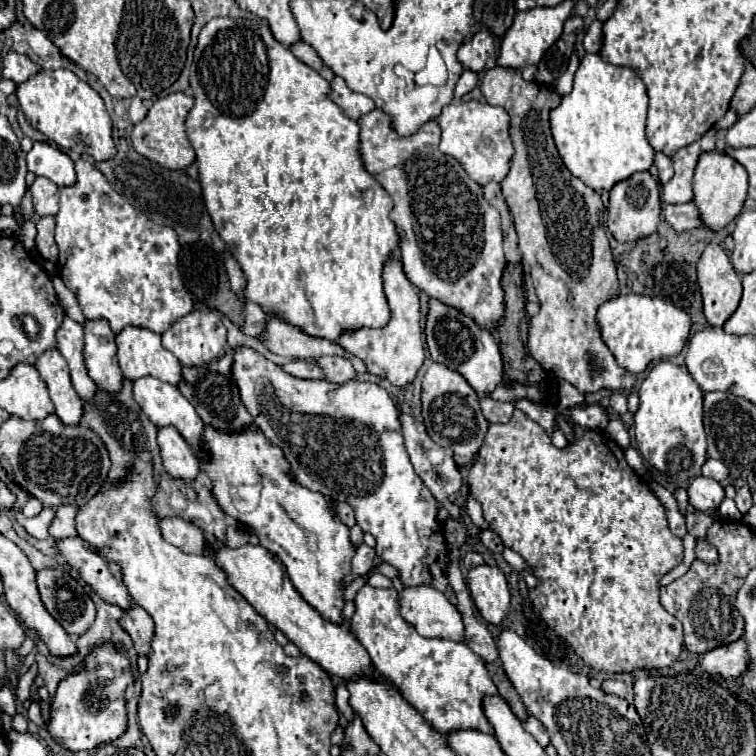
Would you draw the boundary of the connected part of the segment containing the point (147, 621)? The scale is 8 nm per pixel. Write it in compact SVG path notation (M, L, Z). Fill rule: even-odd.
M134 605L134 607L130 607L126 611L120 625L130 633L138 655L150 657L150 653L152 653L150 643L152 643L152 637L154 637L154 621L152 621L152 617L140 605Z

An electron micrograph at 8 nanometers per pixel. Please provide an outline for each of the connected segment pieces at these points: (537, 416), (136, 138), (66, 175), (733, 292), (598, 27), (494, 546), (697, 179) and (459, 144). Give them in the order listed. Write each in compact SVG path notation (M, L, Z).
M518 399L514 405L520 411L524 411L530 419L534 419L536 423L540 423L552 435L552 427L556 423L556 413L554 413L552 407L548 407L548 405L536 405L530 399Z
M170 93L162 99L156 99L154 105L150 107L148 115L144 117L144 121L136 123L132 129L132 145L136 149L136 153L144 155L146 159L168 167L168 169L186 169L194 163L194 149L186 137L184 131L184 121L188 111L192 109L194 99L186 93Z
M34 141L28 153L28 169L40 177L52 179L58 187L74 183L74 161L44 141Z
M710 241L698 261L698 285L702 291L702 301L704 301L704 315L712 327L722 327L724 321L736 311L740 297L742 297L742 277L734 271L728 255L724 249Z
M594 21L584 37L584 49L588 53L600 53L602 49L602 23Z
M482 529L478 537L480 537L480 541L482 541L490 551L496 551L496 553L498 553L498 535L494 535L494 531Z
M714 149L700 155L694 173L694 201L700 209L706 227L720 229L726 223L730 223L734 217L738 217L746 201L746 189L748 189L748 173L728 153Z
M482 101L450 103L442 109L438 125L442 129L440 151L458 159L478 185L486 185L492 179L502 181L506 177L514 155L514 145L510 139L510 115L502 107L492 107Z

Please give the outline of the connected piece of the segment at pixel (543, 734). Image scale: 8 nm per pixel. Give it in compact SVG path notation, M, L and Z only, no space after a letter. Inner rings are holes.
M532 715L530 717L526 717L526 721L524 721L524 729L542 745L542 747L546 747L548 743L550 743L550 737L548 737L548 731L546 731L546 727L538 721L538 719L534 719Z

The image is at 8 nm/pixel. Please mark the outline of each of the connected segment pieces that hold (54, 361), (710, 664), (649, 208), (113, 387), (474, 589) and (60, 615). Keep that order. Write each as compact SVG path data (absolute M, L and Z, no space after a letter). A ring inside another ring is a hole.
M58 349L44 351L36 361L36 369L48 385L50 399L54 401L56 415L62 419L62 423L78 425L82 417L82 399L72 387L66 359L62 357L62 353Z
M738 639L734 643L728 643L704 653L700 659L700 667L712 677L720 675L724 679L738 679L748 667L746 643Z
M648 171L634 173L610 189L608 229L620 243L634 243L654 233L658 223L660 223L660 191L658 181Z
M106 319L84 321L84 363L92 381L116 393L122 387L122 371L118 367L114 333Z
M480 565L468 571L466 581L482 619L486 623L500 625L510 609L510 591L504 573L498 567Z
M58 565L58 567L46 567L36 571L36 583L38 583L38 591L42 597L42 603L46 605L48 613L64 627L64 631L72 637L82 635L96 617L96 607L90 599L90 595L84 593L82 583L78 581L76 573L68 567L68 565Z

